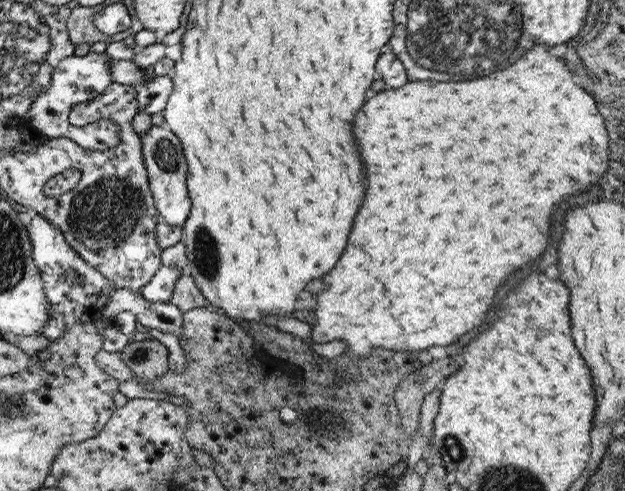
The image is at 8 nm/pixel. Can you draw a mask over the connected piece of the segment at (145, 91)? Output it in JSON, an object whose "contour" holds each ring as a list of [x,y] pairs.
{"contour":[[[152,70],[147,78],[137,86],[137,109],[149,115],[161,113],[173,91],[172,76],[158,76]]]}

